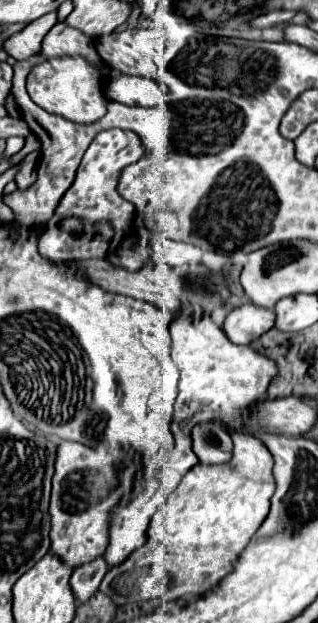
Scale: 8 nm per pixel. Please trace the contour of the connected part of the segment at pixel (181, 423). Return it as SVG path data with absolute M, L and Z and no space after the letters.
M186 310L172 320L172 362L180 364L180 392L174 402L172 420L178 452L192 450L190 430L198 422L224 420L240 428L242 412L260 398L260 392L266 392L270 380L276 376L276 364L270 358L264 358L250 346L232 344L210 316L190 316Z

